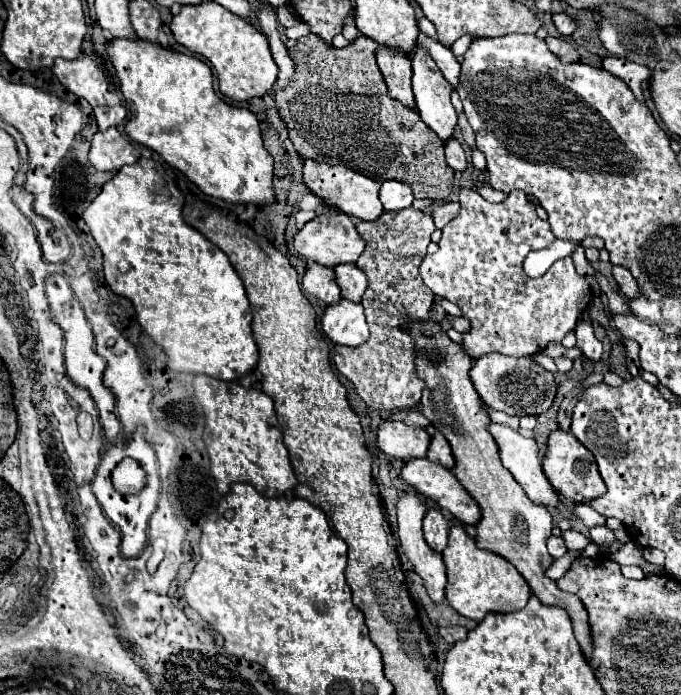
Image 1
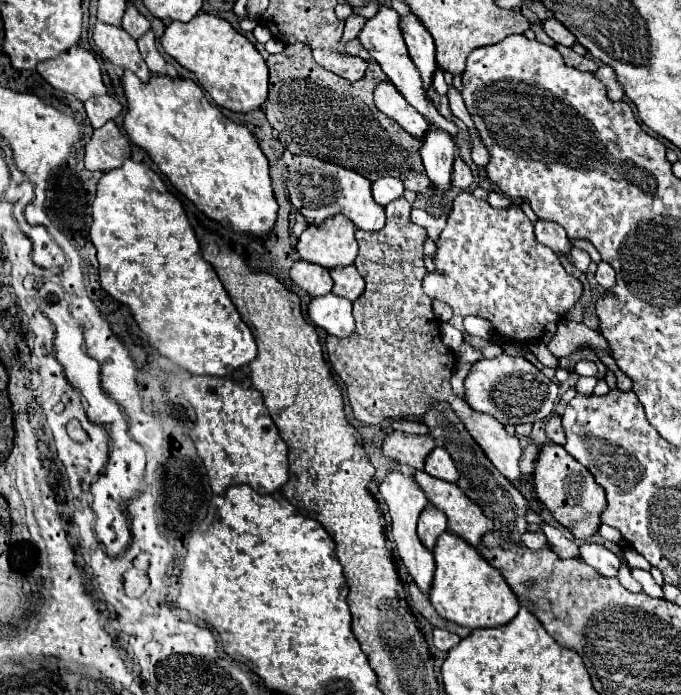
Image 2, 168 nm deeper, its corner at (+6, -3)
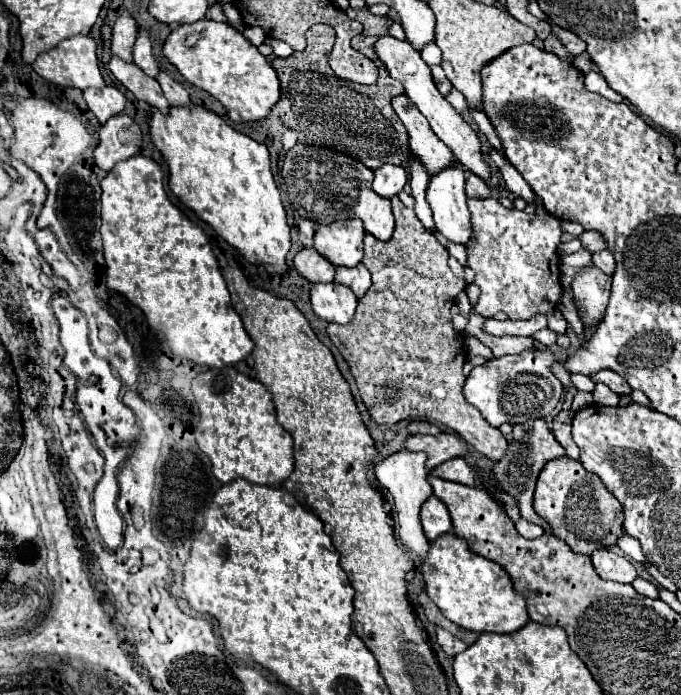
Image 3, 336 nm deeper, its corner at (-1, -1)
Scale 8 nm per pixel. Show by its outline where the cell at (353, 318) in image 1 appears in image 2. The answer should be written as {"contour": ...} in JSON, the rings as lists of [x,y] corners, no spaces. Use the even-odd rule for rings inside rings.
{"contour":[[[327,294],[327,296],[313,296],[307,308],[311,322],[323,328],[327,334],[345,338],[355,330],[355,320],[351,314],[351,302],[347,298]]]}

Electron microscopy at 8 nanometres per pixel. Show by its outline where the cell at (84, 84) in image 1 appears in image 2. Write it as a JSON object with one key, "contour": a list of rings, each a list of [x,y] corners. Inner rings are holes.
{"contour":[[[71,46],[69,52],[61,52],[57,58],[39,62],[37,72],[53,88],[69,92],[83,102],[89,96],[99,96],[107,92],[101,78],[99,62],[89,50],[81,46]]]}

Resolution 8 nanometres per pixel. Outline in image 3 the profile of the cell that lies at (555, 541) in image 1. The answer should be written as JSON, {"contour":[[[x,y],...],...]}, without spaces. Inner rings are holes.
{"contour":[[[526,520],[516,522],[516,530],[518,530],[520,536],[524,536],[524,538],[538,538],[538,536],[544,534],[544,530],[542,530],[538,524],[530,524],[530,522],[526,522]]]}

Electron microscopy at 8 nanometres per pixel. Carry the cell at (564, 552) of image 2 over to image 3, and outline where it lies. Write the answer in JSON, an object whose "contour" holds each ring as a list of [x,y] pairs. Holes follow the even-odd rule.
{"contour":[[[532,420],[532,422],[516,424],[512,436],[514,436],[514,440],[512,440],[512,444],[510,444],[510,454],[508,454],[506,458],[502,458],[502,462],[496,462],[496,466],[494,466],[496,482],[498,482],[498,486],[500,486],[504,492],[508,492],[508,494],[512,494],[514,498],[518,498],[522,518],[526,518],[526,520],[532,522],[532,524],[542,526],[546,532],[552,534],[550,524],[548,524],[546,520],[542,520],[542,518],[534,512],[534,486],[536,486],[538,474],[540,474],[540,470],[544,468],[544,464],[546,464],[548,460],[554,460],[554,458],[564,456],[564,448],[558,444],[558,440],[554,438],[552,430],[546,426],[544,420]]]}

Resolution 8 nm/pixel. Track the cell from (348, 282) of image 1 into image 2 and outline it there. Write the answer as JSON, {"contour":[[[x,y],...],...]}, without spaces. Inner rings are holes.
{"contour":[[[343,266],[343,268],[331,268],[333,278],[333,294],[343,296],[347,300],[357,300],[365,290],[365,280],[357,272],[355,266]]]}

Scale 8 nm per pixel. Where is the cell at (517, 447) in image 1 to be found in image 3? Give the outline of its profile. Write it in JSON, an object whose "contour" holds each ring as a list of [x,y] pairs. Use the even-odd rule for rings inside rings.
{"contour":[[[398,196],[392,198],[392,210],[396,216],[396,228],[390,240],[382,242],[372,234],[364,236],[364,260],[362,264],[368,268],[372,274],[372,286],[370,290],[358,300],[358,310],[352,318],[350,324],[338,326],[338,324],[328,324],[328,336],[330,340],[338,346],[340,354],[350,366],[352,376],[356,378],[360,396],[364,400],[364,406],[368,408],[372,420],[382,426],[392,426],[400,420],[418,420],[426,418],[432,422],[440,422],[448,426],[450,430],[458,432],[468,444],[472,444],[480,454],[486,458],[498,462],[506,456],[508,452],[508,440],[504,434],[490,426],[482,414],[466,402],[462,388],[466,382],[466,376],[462,374],[462,366],[466,360],[464,352],[464,336],[452,328],[452,316],[450,316],[450,306],[456,300],[456,294],[460,294],[465,289],[470,300],[472,310],[470,322],[468,322],[468,334],[478,336],[480,341],[488,346],[494,357],[499,358],[506,354],[518,354],[534,344],[532,338],[518,338],[518,336],[490,336],[484,334],[482,326],[485,318],[474,312],[480,289],[476,284],[471,283],[466,287],[466,282],[462,278],[456,278],[448,266],[448,252],[446,248],[436,240],[432,232],[428,232],[414,210],[406,208]]]}

